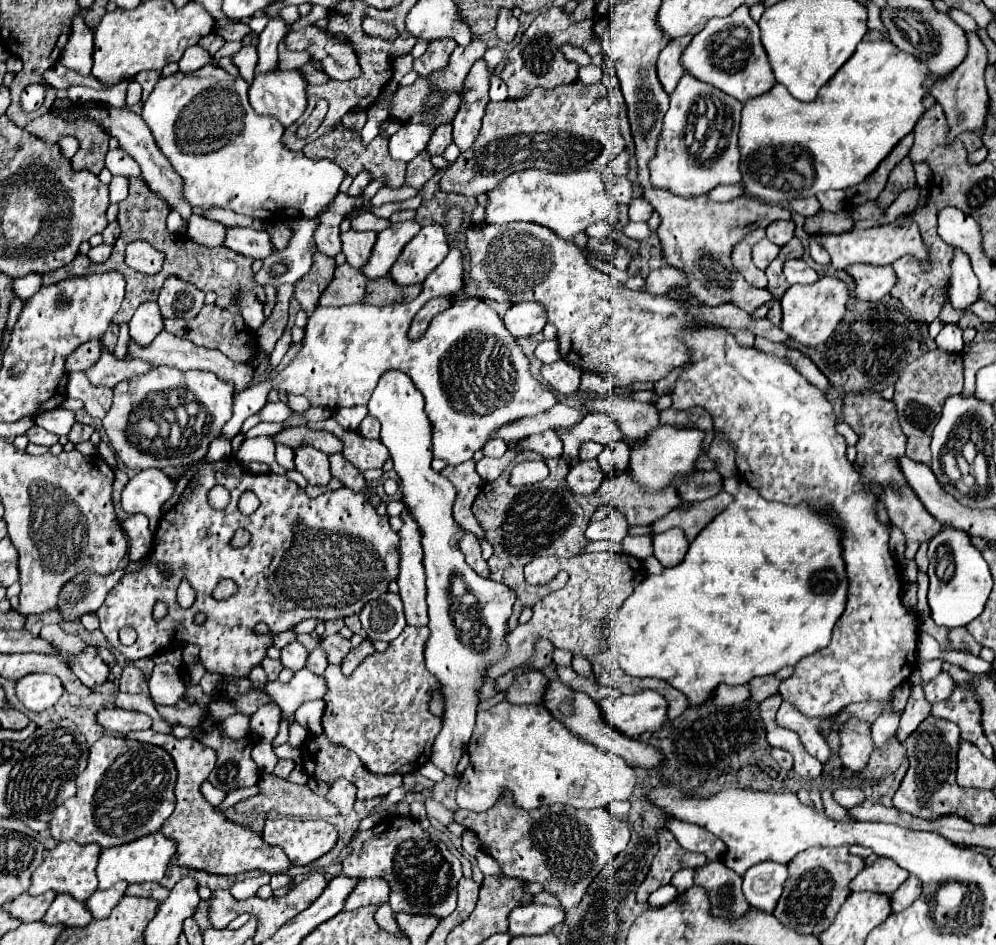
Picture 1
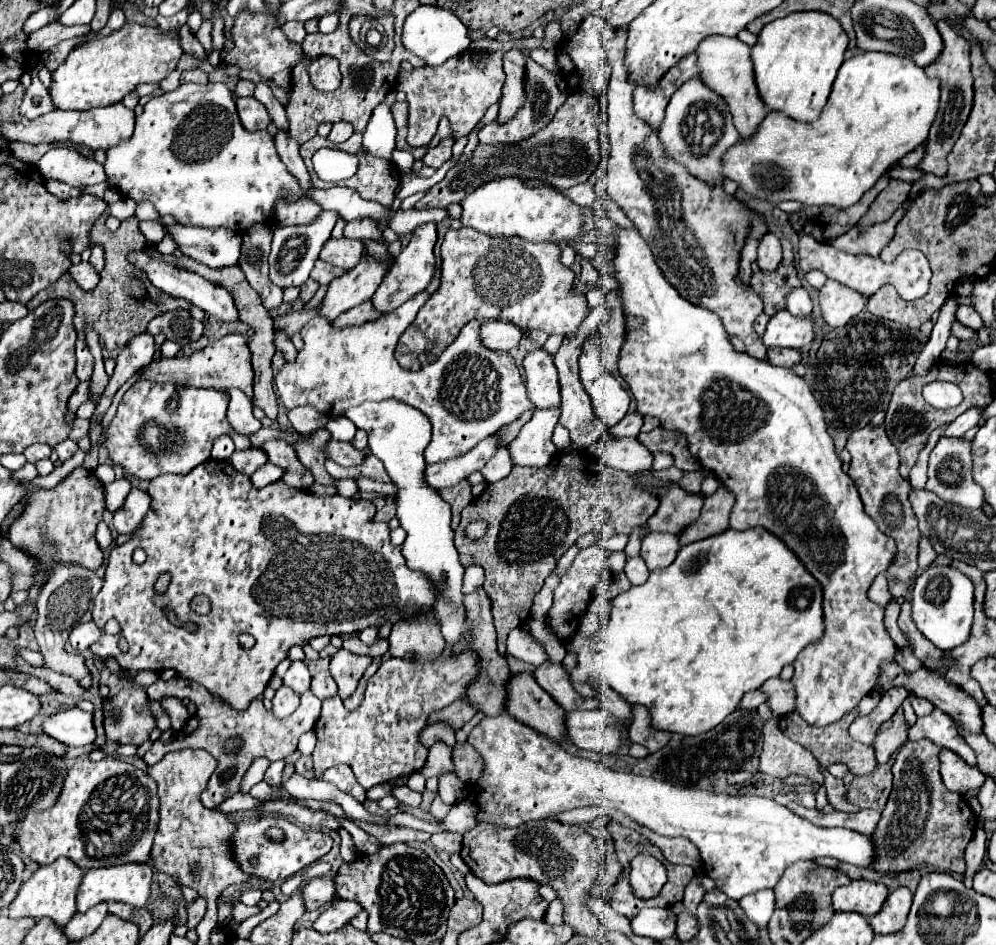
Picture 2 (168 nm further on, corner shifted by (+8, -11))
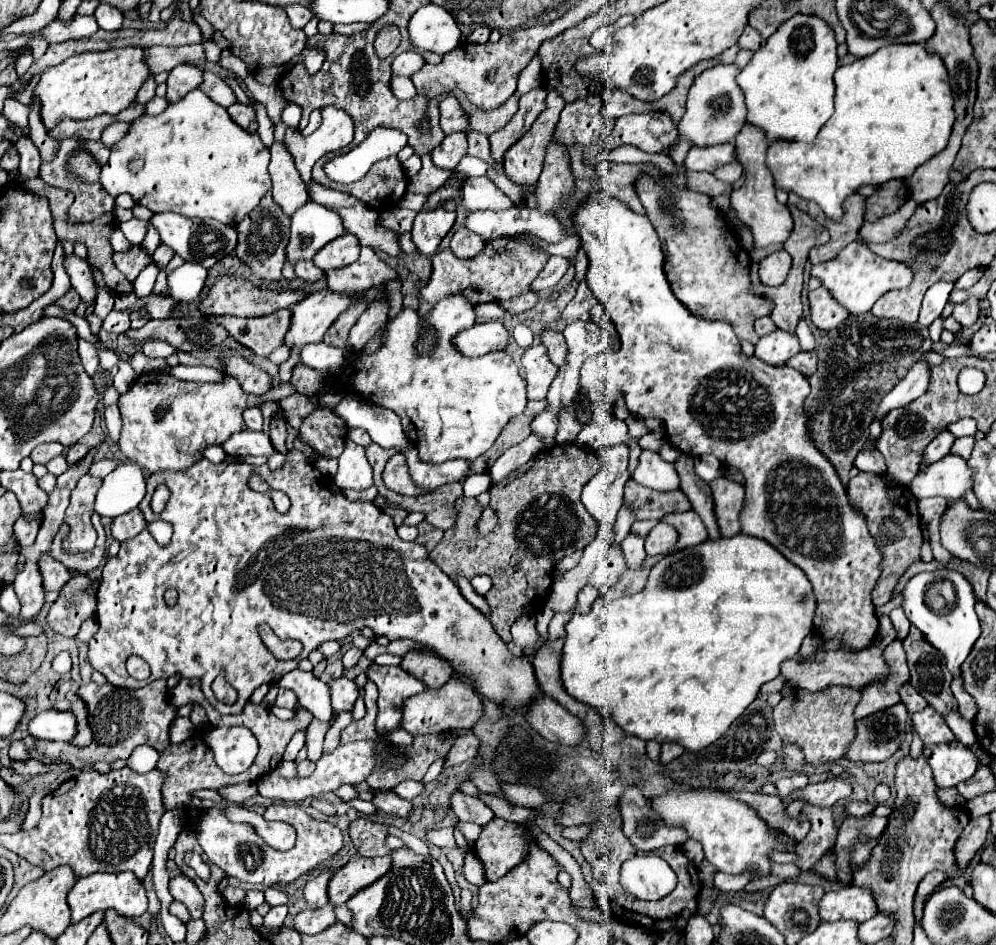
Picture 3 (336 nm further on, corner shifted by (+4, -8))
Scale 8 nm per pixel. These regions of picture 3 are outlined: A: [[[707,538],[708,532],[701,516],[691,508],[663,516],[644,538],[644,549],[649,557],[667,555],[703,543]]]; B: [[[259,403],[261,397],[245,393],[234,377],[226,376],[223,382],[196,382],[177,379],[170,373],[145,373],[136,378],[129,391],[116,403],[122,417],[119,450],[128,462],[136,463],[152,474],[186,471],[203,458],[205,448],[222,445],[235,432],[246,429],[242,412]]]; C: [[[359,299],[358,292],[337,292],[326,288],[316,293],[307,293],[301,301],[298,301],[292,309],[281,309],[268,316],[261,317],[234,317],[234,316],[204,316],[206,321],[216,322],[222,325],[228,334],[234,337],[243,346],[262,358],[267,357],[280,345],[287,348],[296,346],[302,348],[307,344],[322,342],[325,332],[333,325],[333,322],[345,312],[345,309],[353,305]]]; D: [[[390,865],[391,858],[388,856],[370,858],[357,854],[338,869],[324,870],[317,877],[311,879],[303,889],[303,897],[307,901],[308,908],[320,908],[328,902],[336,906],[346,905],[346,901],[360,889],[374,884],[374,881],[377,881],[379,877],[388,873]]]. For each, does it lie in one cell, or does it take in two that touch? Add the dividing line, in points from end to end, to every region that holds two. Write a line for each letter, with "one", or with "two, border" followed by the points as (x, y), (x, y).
A: two, border (660, 522), (670, 524), (676, 530), (678, 534), (676, 549)
B: one
C: two, border (292, 309), (289, 328), (284, 336), (284, 344)
D: two, border (335, 869), (327, 884), (329, 901)

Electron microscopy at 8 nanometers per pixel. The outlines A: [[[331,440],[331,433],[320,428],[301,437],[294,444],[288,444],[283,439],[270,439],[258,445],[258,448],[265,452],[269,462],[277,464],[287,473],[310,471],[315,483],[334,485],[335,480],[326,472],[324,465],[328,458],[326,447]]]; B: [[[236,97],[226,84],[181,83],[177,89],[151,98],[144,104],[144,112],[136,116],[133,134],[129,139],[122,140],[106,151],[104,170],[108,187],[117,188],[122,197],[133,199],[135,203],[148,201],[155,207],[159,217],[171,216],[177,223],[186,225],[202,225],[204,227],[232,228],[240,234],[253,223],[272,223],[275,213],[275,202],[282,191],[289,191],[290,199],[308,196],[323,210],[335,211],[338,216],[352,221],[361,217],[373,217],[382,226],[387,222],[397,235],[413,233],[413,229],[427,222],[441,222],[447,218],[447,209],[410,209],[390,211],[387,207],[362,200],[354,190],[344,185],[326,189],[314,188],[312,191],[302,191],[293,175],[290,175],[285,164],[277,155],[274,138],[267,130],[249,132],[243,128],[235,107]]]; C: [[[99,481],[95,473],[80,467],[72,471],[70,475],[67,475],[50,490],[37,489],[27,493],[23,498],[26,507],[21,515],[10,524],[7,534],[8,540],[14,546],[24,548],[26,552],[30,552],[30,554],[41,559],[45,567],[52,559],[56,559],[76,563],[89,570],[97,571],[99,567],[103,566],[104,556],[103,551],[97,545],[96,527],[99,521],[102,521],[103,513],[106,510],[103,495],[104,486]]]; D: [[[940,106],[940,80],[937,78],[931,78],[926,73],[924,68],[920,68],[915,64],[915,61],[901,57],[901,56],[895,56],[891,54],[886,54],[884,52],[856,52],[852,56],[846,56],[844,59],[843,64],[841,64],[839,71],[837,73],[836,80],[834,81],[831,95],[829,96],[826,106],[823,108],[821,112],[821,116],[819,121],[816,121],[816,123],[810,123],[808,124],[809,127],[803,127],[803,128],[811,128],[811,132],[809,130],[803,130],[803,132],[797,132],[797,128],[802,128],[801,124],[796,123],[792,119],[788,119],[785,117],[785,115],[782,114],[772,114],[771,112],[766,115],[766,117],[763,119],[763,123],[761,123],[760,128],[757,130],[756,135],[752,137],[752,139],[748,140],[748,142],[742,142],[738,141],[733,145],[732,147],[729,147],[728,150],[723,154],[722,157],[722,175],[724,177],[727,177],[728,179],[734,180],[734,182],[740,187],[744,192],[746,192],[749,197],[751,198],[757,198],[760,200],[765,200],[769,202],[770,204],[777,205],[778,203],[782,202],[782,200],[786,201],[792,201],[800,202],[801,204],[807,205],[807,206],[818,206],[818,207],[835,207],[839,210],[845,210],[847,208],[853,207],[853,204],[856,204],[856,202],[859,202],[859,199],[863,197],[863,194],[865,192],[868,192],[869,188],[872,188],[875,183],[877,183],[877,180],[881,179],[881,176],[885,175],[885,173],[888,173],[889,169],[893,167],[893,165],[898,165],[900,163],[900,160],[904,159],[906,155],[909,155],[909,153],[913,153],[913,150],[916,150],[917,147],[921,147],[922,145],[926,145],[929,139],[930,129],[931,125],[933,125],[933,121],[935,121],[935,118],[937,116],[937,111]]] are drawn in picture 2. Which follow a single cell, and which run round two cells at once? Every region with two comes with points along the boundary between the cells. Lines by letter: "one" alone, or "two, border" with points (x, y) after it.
A: two, border (292, 444), (297, 459), (308, 470)
B: one
C: one
D: one

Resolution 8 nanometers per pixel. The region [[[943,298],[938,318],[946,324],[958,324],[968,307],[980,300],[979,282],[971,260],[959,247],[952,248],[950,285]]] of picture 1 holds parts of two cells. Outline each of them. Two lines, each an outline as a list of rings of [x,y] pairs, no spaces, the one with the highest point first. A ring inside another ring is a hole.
[[[959,247],[952,248],[950,285],[947,288],[947,295],[953,306],[966,311],[975,301],[980,300],[979,282],[971,260]]]
[[[948,295],[943,298],[944,302],[942,302],[938,318],[946,324],[958,324],[958,321],[962,319],[967,311],[965,309],[957,309],[956,306],[953,306]]]

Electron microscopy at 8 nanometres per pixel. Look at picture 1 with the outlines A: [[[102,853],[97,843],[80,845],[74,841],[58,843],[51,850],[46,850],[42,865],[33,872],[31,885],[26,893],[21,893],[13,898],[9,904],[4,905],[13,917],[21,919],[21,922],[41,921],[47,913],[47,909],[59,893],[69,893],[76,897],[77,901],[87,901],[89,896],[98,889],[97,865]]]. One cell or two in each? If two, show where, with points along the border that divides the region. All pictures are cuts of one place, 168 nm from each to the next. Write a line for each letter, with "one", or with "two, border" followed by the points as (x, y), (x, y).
A: two, border (27, 892), (36, 895), (51, 889), (57, 893)

